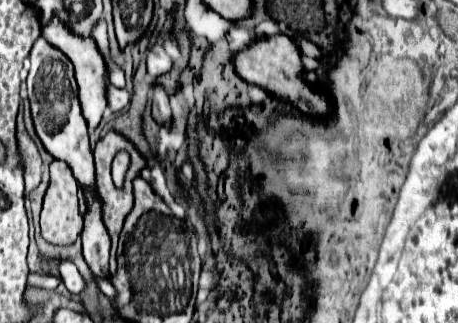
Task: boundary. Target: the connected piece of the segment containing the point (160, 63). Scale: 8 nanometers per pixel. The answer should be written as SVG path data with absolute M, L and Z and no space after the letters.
M156 43L156 45L148 51L146 65L148 65L148 75L150 75L150 77L158 77L158 75L164 75L166 71L170 71L172 59L170 59L170 57L164 53L164 49Z

